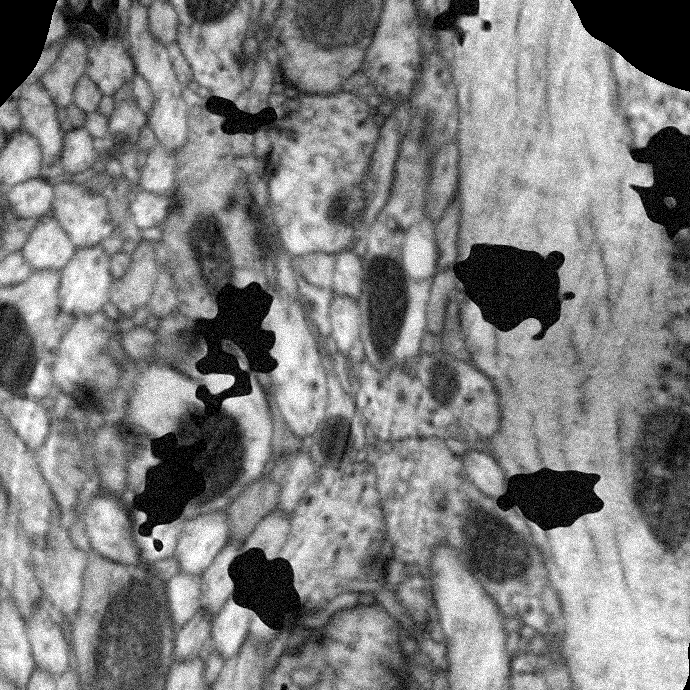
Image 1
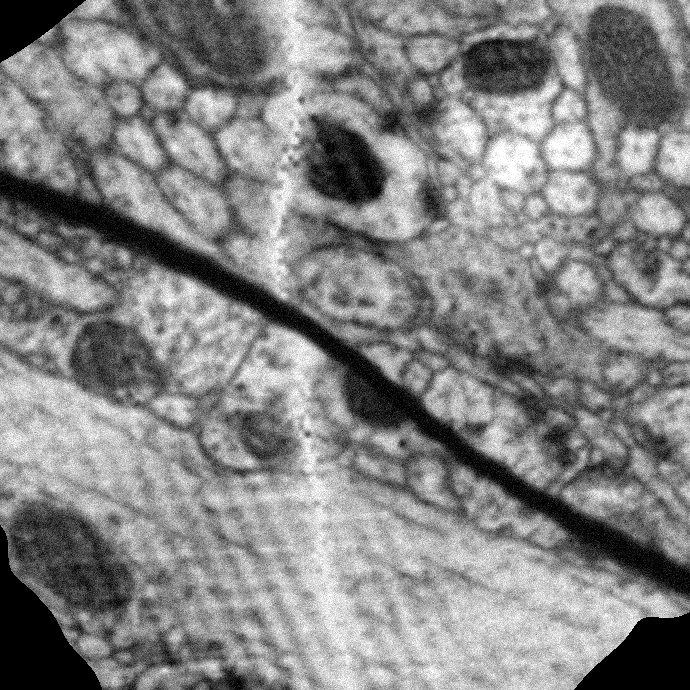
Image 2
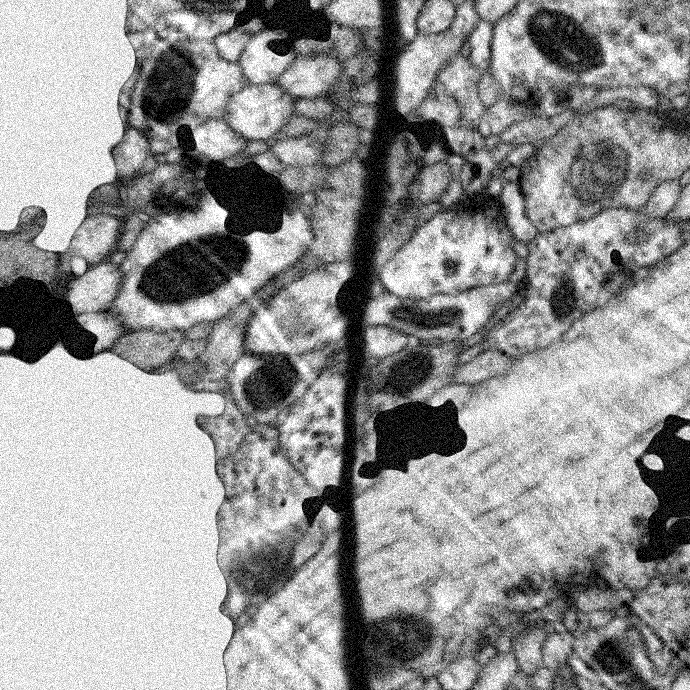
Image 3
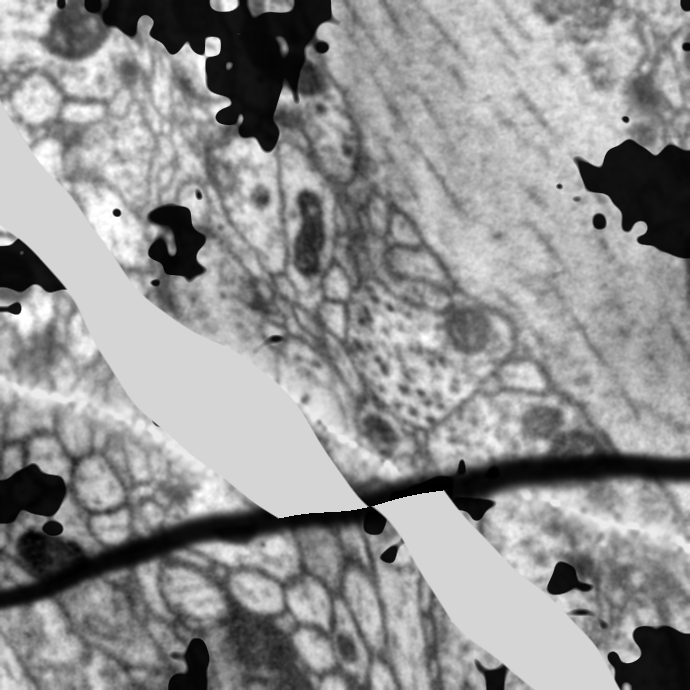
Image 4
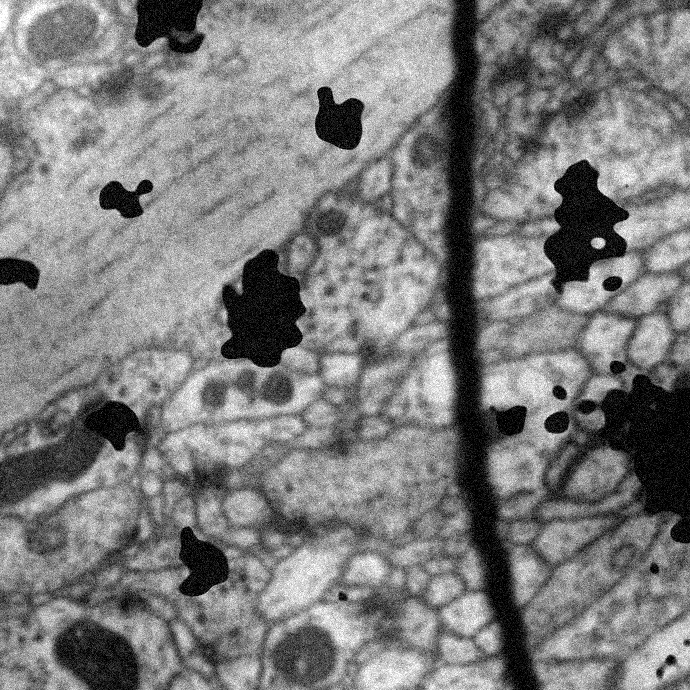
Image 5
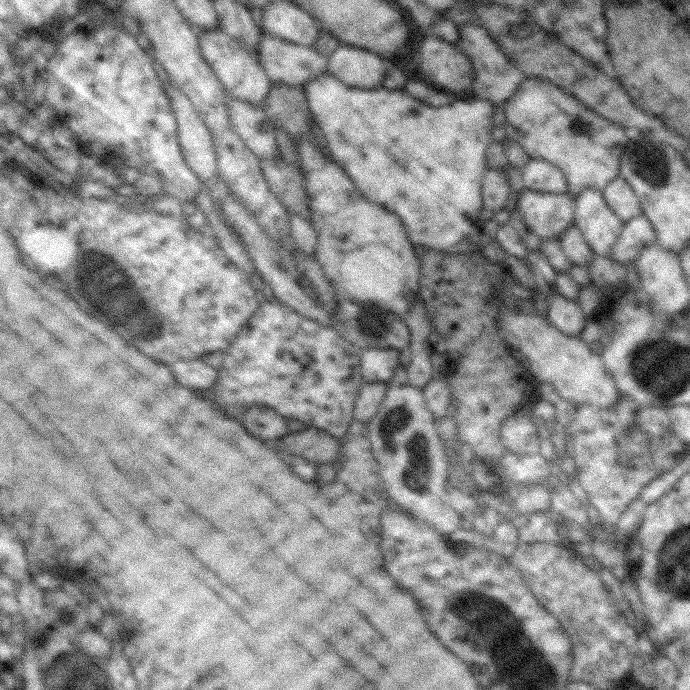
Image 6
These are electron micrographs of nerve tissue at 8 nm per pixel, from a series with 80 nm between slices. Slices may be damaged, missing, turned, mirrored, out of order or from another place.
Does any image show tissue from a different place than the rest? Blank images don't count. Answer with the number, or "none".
none

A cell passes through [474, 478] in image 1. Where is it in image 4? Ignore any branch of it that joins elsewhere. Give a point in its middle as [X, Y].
[522, 374]

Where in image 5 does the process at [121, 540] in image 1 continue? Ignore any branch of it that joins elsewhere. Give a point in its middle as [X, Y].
[597, 473]

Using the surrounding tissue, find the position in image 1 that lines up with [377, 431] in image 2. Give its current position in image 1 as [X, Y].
[414, 278]

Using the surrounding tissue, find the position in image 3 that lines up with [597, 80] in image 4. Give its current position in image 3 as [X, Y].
[590, 544]

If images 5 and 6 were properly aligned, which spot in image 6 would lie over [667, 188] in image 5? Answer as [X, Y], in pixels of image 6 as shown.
[141, 30]

